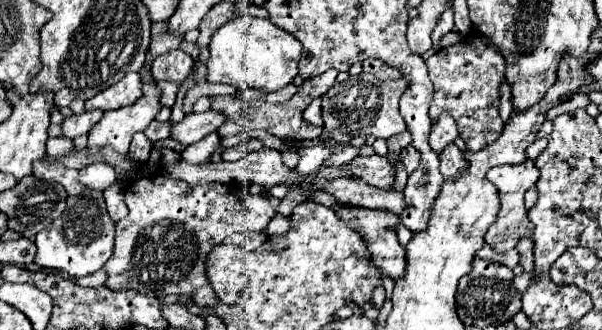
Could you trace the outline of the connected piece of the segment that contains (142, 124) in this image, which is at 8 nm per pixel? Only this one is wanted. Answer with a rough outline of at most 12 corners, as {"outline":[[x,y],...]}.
{"outline":[[147,81],[137,103],[105,113],[89,131],[95,163],[103,145],[127,153],[133,133],[159,113],[161,89]]}

